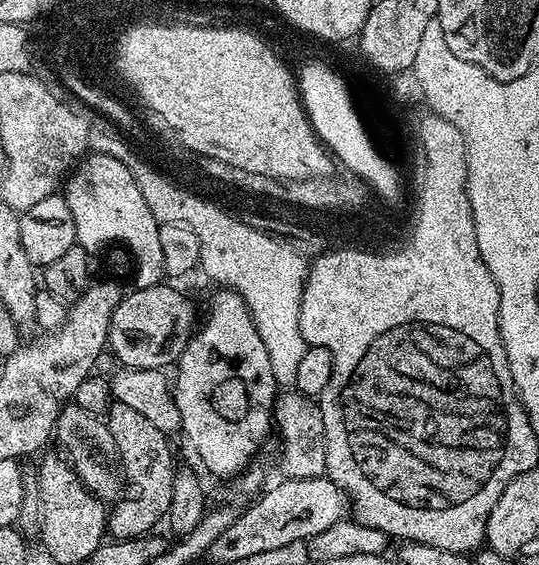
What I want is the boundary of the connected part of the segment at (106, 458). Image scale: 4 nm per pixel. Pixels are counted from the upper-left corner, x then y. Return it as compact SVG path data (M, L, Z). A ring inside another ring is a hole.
M67 403L63 405L62 411L58 415L56 441L57 437L59 443L66 448L65 456L74 472L81 478L86 492L94 494L103 503L117 502L123 492L121 489L124 489L124 481L120 476L116 443L108 431L105 420L101 416L82 410L75 403Z

